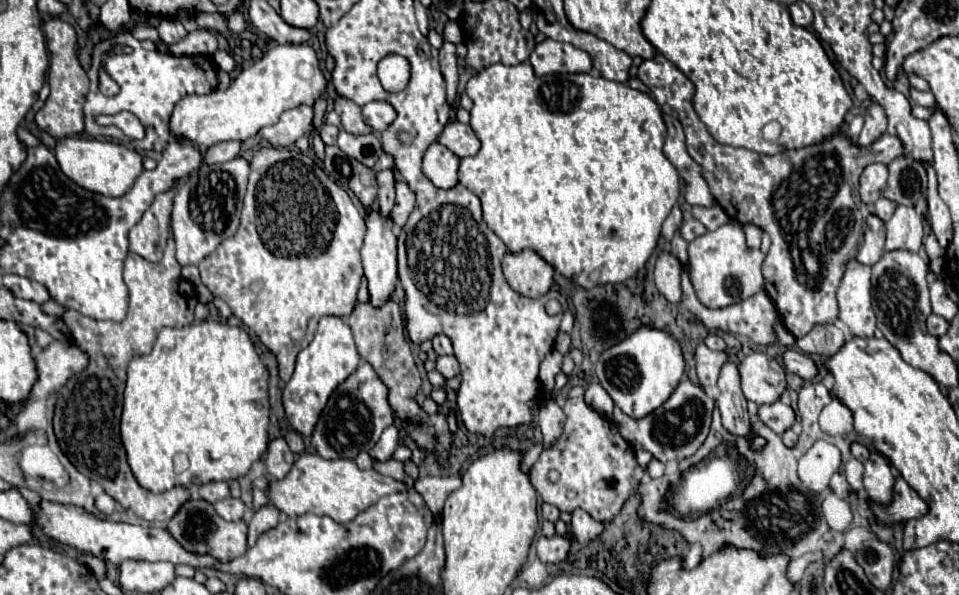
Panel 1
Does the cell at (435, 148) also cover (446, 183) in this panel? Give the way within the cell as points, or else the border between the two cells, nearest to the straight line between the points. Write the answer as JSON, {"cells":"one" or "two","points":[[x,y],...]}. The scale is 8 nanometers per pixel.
{"cells":"one","points":[[437,173]]}

